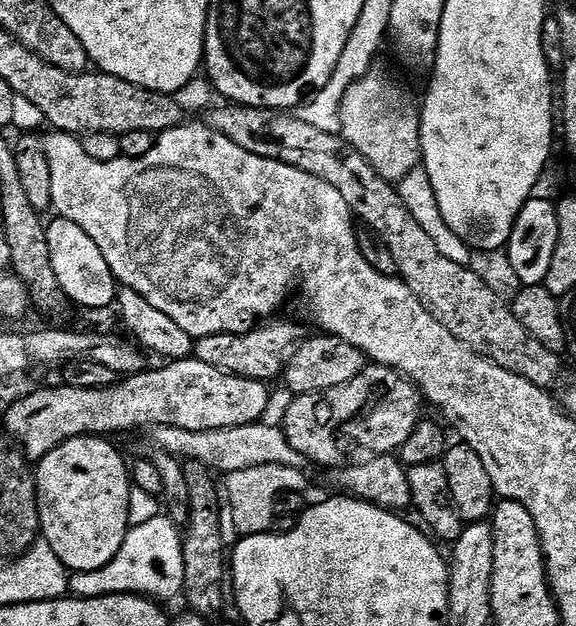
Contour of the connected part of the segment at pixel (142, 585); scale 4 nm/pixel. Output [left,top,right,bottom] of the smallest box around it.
[70,517,184,601]

